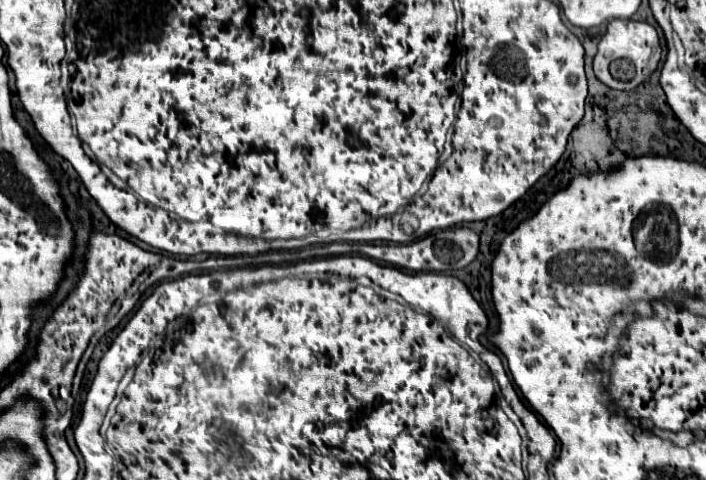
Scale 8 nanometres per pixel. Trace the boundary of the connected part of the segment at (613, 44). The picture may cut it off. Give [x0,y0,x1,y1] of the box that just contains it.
[593,19,661,89]

